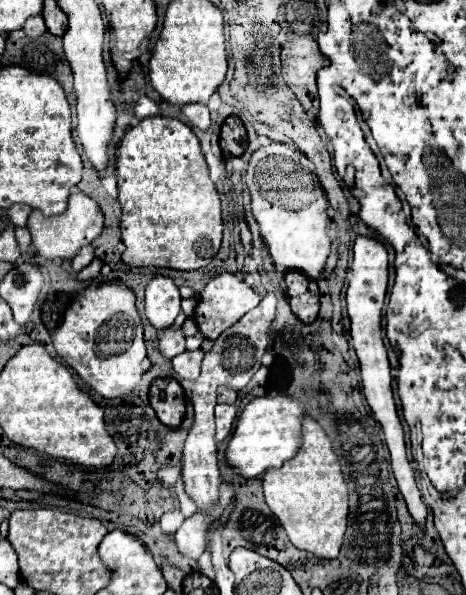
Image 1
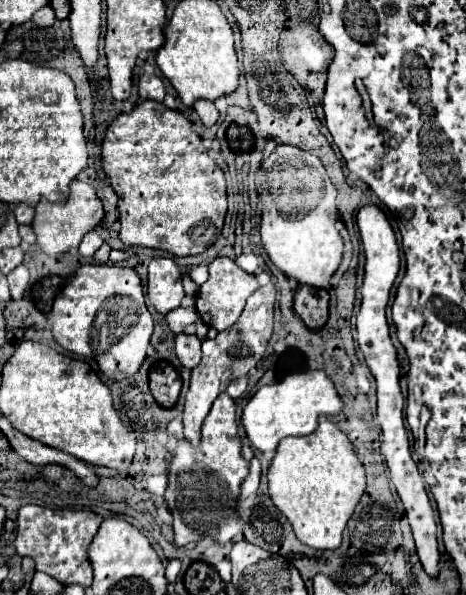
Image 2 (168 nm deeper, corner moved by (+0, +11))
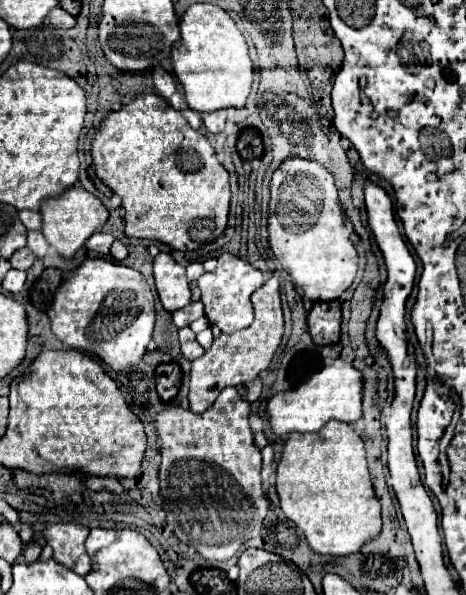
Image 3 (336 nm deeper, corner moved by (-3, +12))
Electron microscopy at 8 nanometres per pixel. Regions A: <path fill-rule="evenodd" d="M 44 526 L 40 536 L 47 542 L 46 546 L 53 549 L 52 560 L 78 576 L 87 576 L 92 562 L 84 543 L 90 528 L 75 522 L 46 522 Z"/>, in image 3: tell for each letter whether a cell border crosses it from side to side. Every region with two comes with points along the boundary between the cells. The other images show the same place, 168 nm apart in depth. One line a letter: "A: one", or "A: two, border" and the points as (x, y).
A: one

